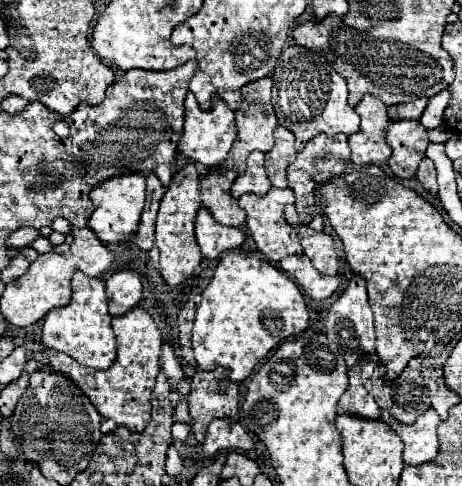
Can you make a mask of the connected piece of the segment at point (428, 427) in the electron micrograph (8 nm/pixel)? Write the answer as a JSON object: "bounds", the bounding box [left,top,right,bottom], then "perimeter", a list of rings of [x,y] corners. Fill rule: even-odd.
{"bounds":[380,410,440,466],"perimeter":[[[426,410],[422,416],[418,416],[418,420],[410,426],[394,420],[392,416],[388,416],[386,412],[382,412],[380,416],[382,422],[386,422],[404,442],[404,464],[410,466],[420,466],[424,462],[430,462],[436,458],[438,454],[438,436],[436,436],[436,428],[440,424],[438,414],[434,414],[434,410]]]}

